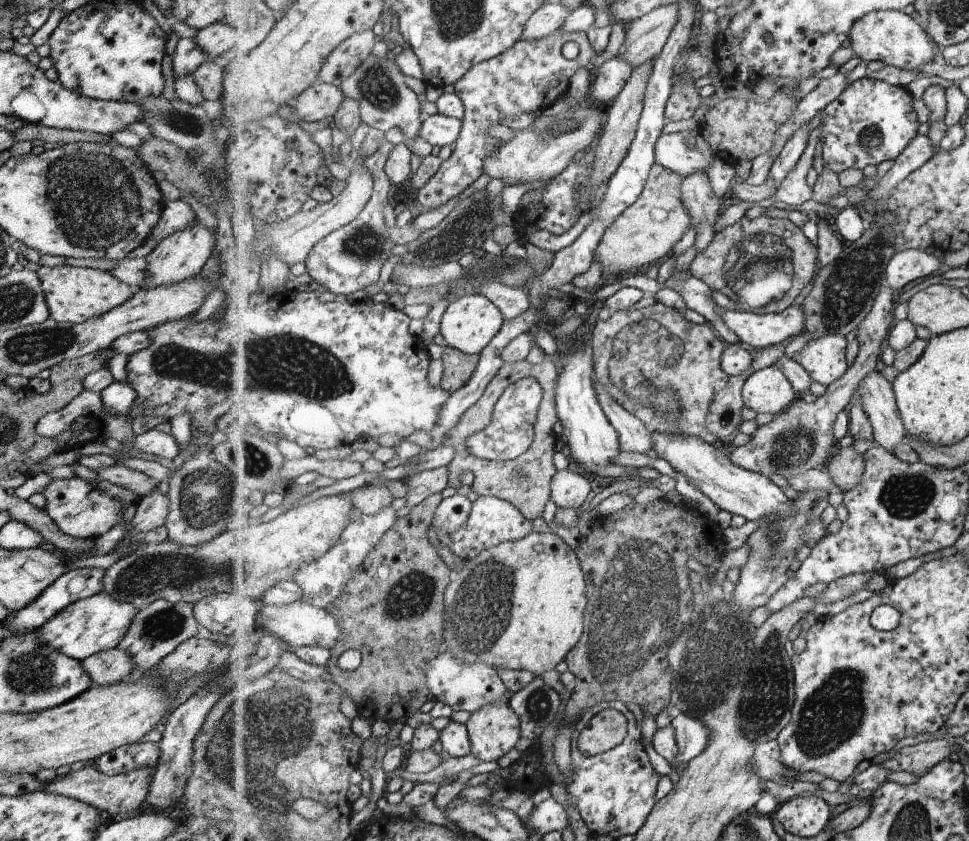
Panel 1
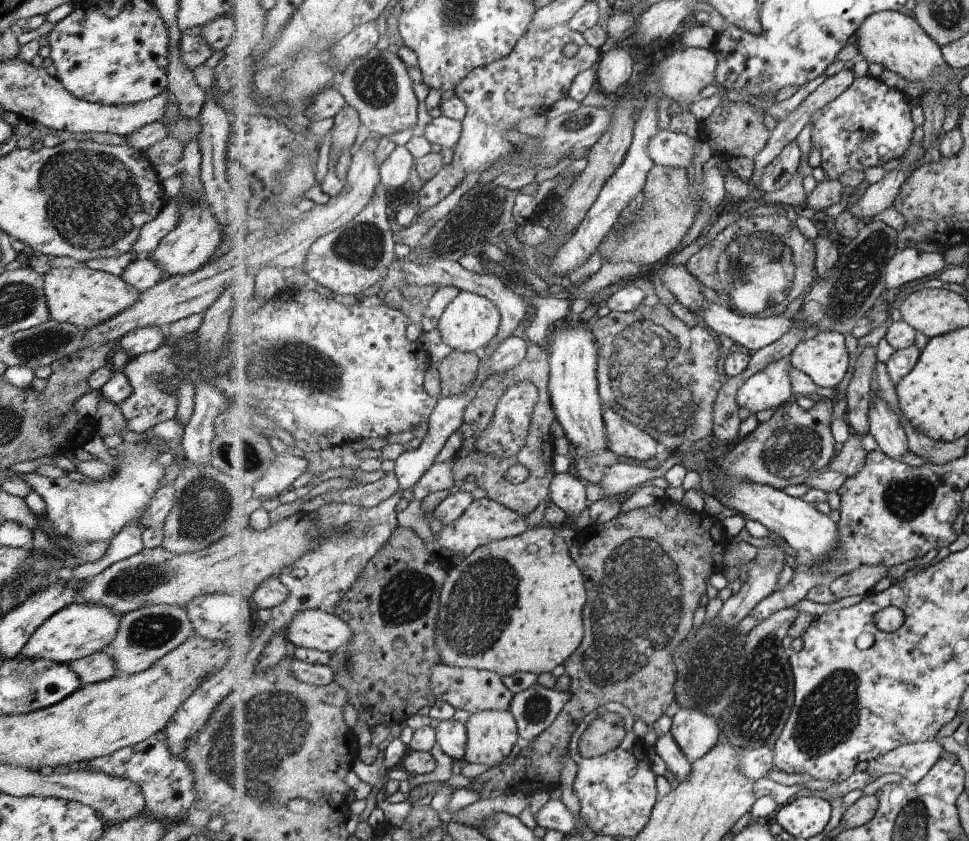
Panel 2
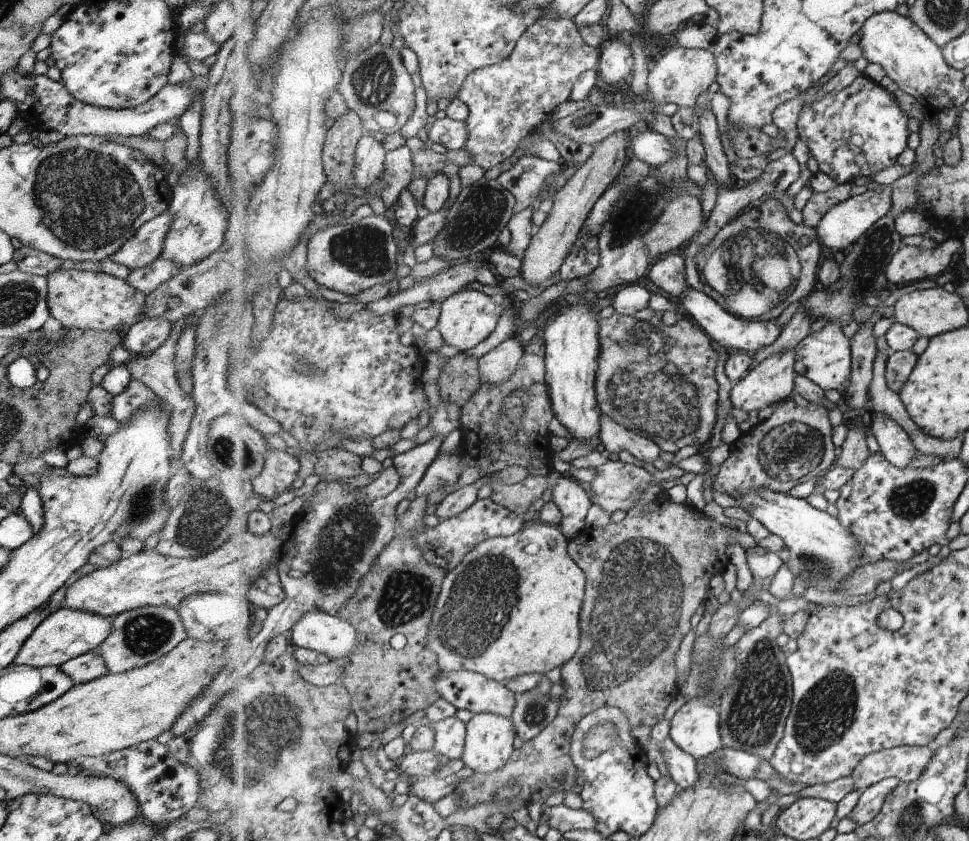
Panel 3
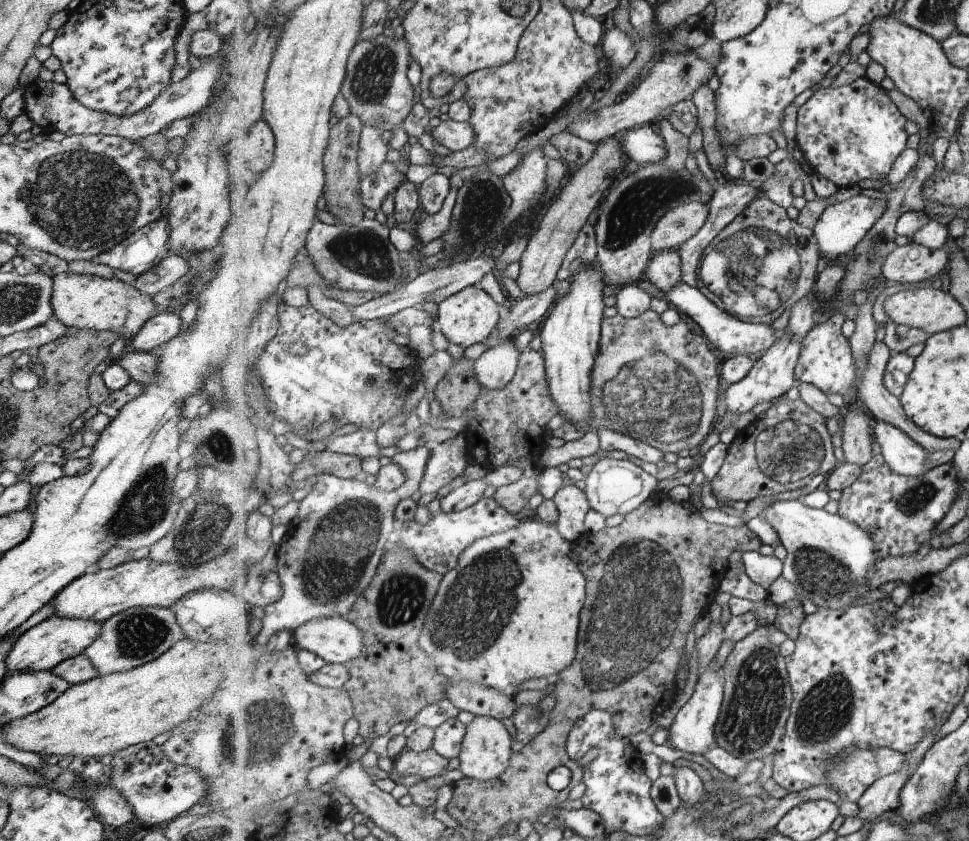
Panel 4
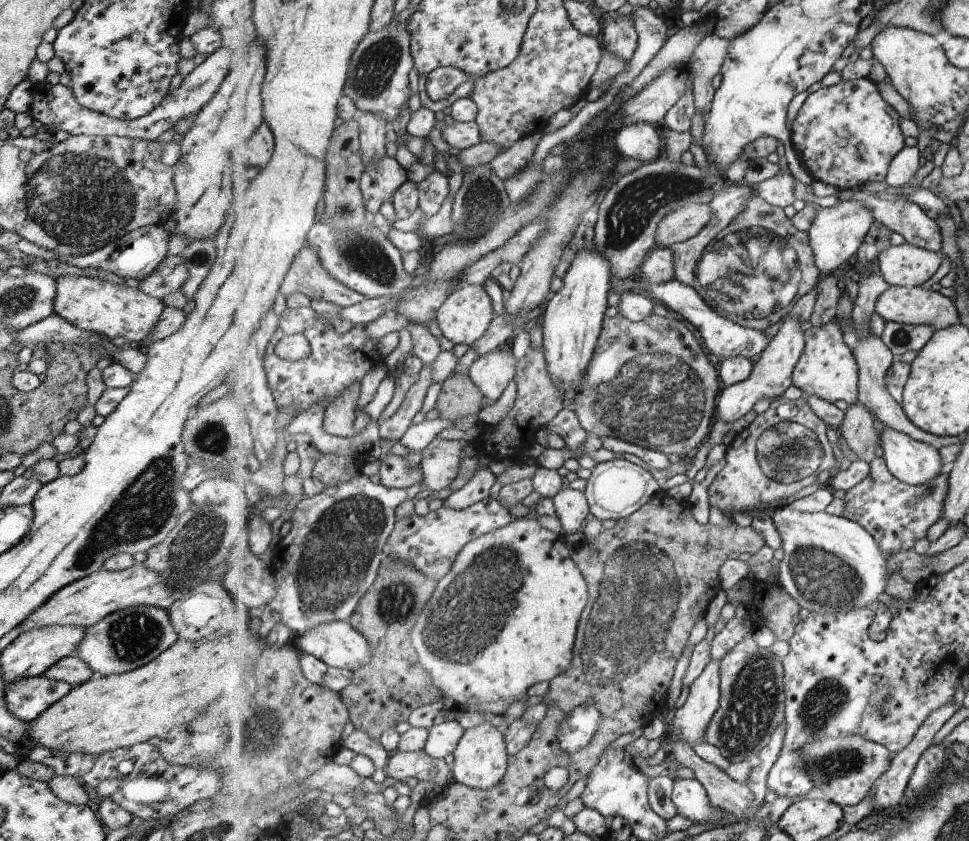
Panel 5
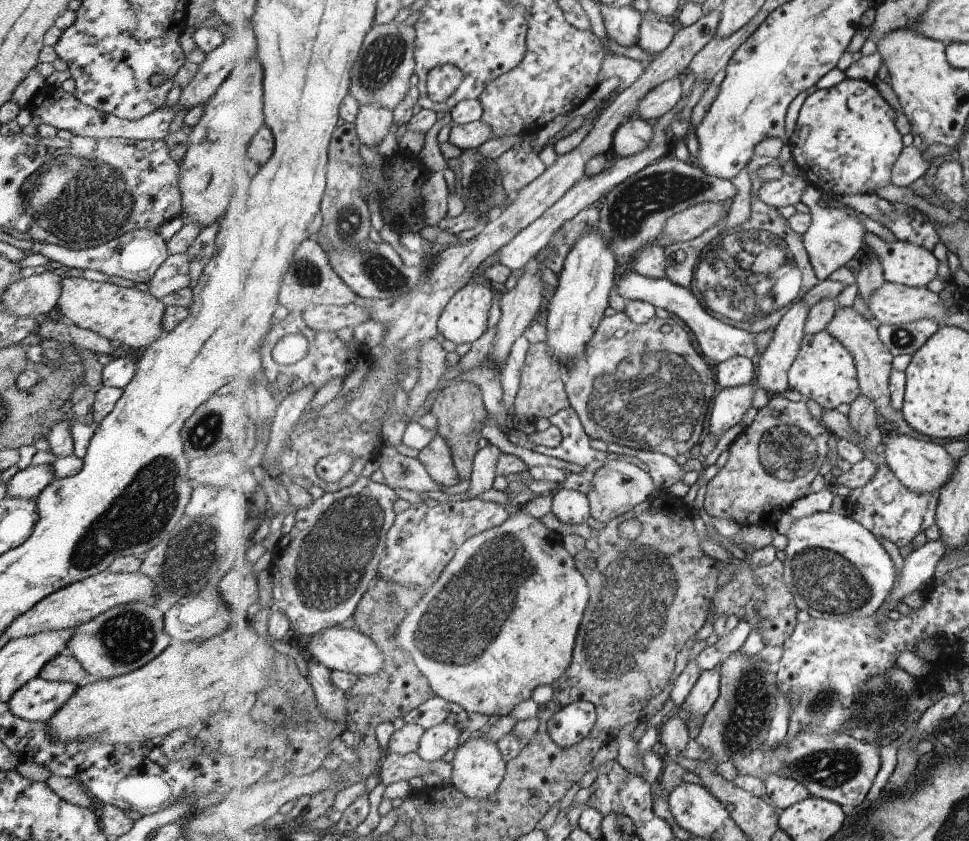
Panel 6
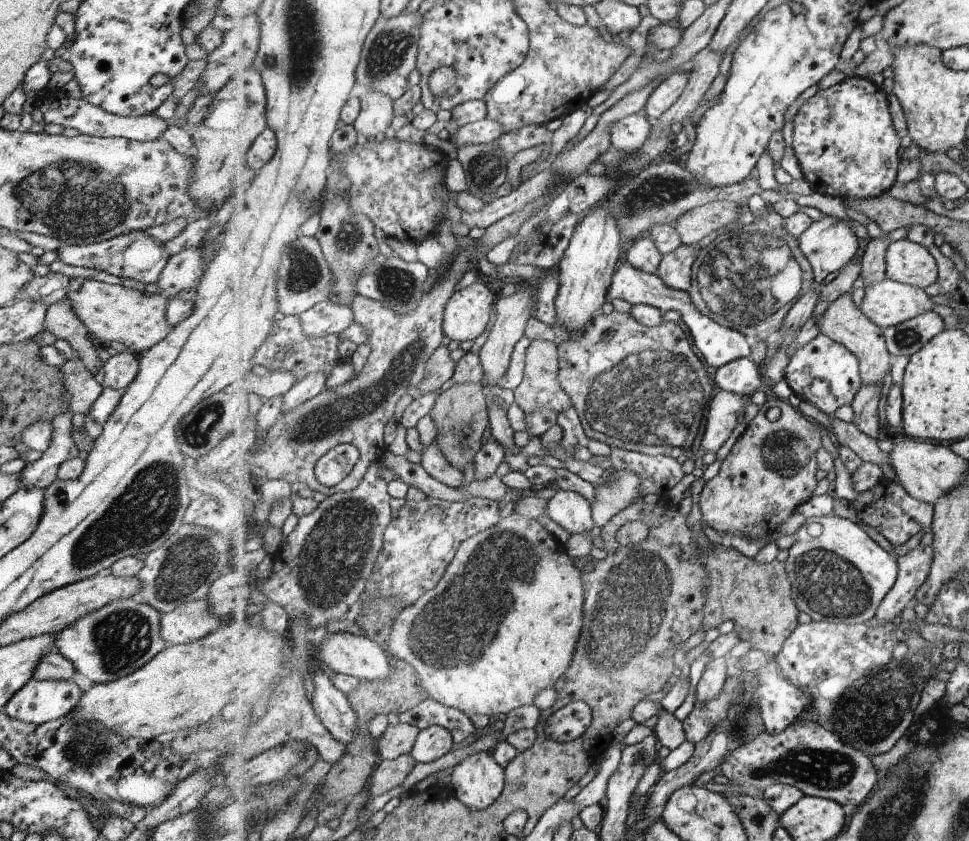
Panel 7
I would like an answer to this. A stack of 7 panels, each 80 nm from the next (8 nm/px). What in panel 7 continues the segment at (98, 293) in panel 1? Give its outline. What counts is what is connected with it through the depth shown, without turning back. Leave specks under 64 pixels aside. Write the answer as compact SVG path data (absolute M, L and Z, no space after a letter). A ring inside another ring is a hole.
M73 277L68 280L65 298L74 316L100 345L115 340L122 343L126 350L138 355L150 349L159 339L165 338L171 328L165 318L167 299L157 293Z

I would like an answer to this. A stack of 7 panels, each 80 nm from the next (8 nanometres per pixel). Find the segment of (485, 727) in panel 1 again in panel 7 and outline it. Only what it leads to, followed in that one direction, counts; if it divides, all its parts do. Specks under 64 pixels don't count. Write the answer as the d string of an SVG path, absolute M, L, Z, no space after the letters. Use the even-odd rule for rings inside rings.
M492 748L468 754L453 767L450 780L454 794L468 807L486 809L502 795L506 785L506 770L493 756Z

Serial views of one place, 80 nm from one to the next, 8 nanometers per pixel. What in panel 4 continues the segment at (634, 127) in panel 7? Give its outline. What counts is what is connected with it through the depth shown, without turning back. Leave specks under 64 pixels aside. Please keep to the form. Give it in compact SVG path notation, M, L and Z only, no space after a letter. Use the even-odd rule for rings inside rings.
M640 124L636 128L628 129L620 135L620 141L624 153L638 167L656 164L667 156L663 136L652 124Z

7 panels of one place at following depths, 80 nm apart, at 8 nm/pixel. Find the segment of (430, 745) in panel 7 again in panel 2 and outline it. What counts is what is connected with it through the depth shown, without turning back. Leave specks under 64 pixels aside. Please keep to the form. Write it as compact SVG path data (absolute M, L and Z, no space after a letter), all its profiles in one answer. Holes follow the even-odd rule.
M453 719L441 721L437 727L438 745L454 760L466 758L468 749L468 728L466 723Z

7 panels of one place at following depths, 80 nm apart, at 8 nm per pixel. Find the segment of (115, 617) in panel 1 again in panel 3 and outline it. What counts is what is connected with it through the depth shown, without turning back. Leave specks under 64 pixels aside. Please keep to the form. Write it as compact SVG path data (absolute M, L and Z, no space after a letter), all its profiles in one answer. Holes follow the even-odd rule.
M63 606L50 613L35 630L27 636L23 646L13 658L15 666L31 666L31 668L43 668L45 666L59 667L63 662L77 656L92 652L107 638L111 632L110 618L89 614L89 612L75 612Z

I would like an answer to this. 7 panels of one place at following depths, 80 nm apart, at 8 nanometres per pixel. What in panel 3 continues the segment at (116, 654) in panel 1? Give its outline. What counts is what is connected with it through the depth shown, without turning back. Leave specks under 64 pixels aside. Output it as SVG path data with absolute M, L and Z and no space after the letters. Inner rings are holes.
M92 652L67 660L58 668L63 674L69 676L72 685L90 682L108 674L101 656L97 656Z

